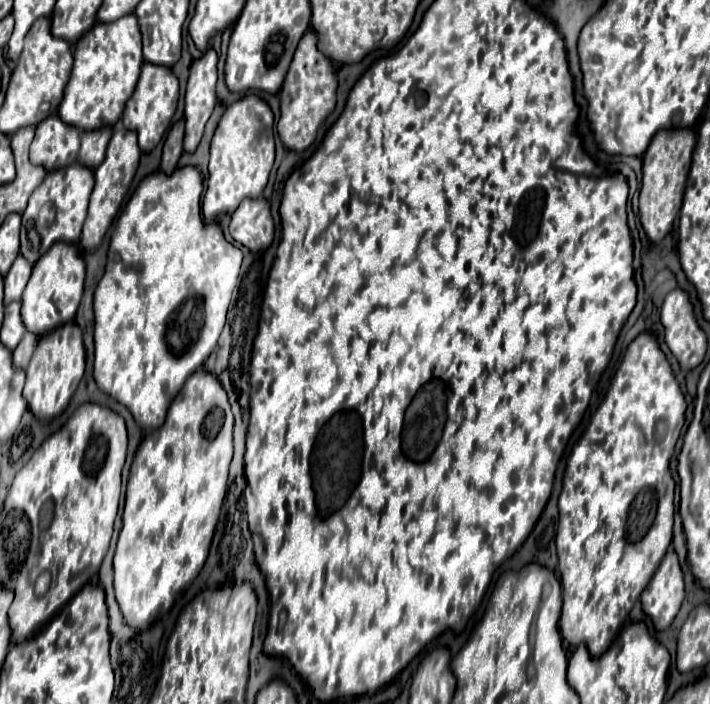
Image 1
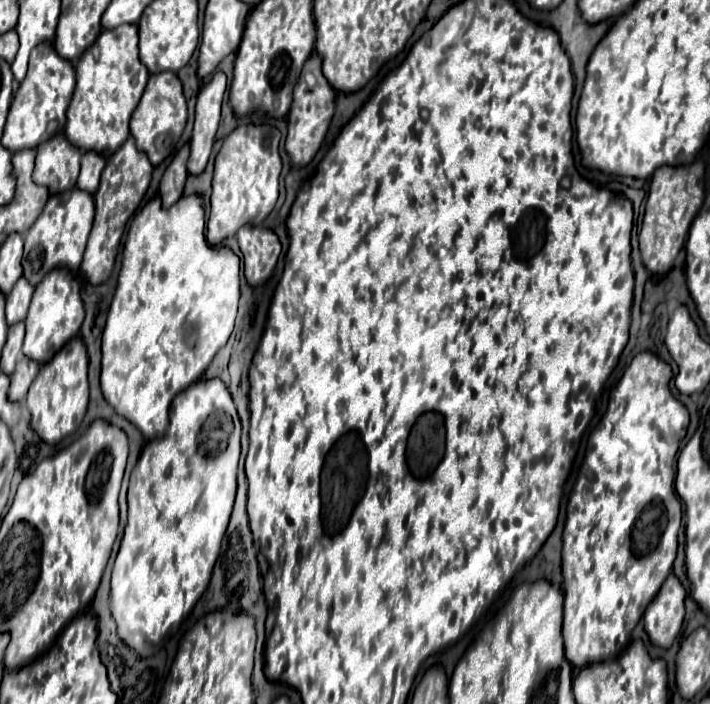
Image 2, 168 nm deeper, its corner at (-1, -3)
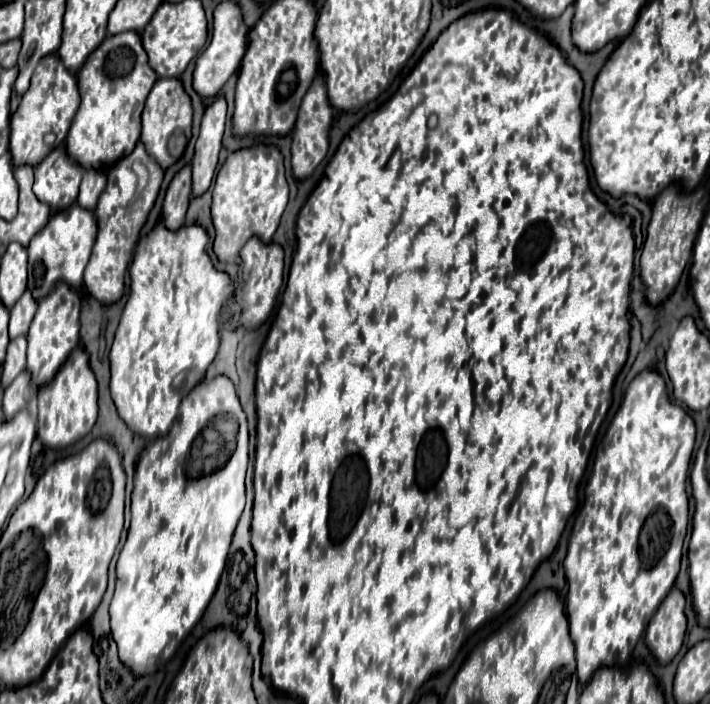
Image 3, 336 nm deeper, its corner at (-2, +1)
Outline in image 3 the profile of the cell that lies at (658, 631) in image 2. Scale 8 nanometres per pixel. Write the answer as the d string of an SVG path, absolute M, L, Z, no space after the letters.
M678 587L670 589L658 611L648 623L646 645L660 663L668 663L682 647L686 633L684 595Z

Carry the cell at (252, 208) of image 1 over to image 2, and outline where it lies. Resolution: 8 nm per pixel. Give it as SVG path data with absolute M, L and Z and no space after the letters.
M245 225L237 233L237 241L245 259L245 279L251 287L263 285L281 255L281 243L277 235L263 227Z

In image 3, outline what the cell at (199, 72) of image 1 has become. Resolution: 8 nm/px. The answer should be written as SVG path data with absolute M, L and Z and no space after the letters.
M216 95L204 111L200 137L196 141L196 153L192 159L192 195L202 195L212 183L218 165L218 153L222 147L224 121L226 101L224 95Z

